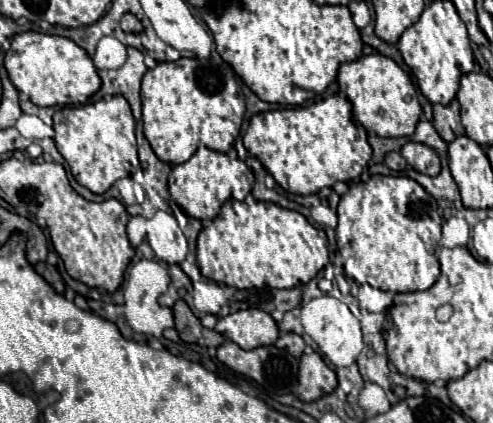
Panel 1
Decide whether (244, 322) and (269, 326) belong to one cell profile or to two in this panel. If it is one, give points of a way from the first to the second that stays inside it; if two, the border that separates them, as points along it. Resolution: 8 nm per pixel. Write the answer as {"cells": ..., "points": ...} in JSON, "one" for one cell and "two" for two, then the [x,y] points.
{"cells":"one","points":[[258,326]]}

